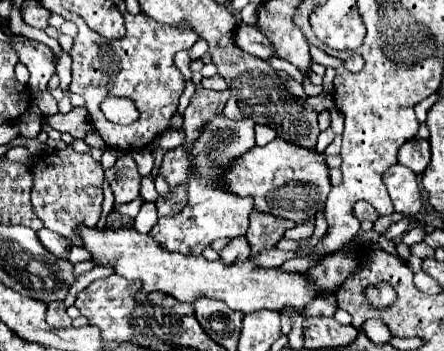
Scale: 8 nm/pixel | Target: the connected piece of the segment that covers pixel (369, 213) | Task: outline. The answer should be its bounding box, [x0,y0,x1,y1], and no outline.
[354,201,380,221]

